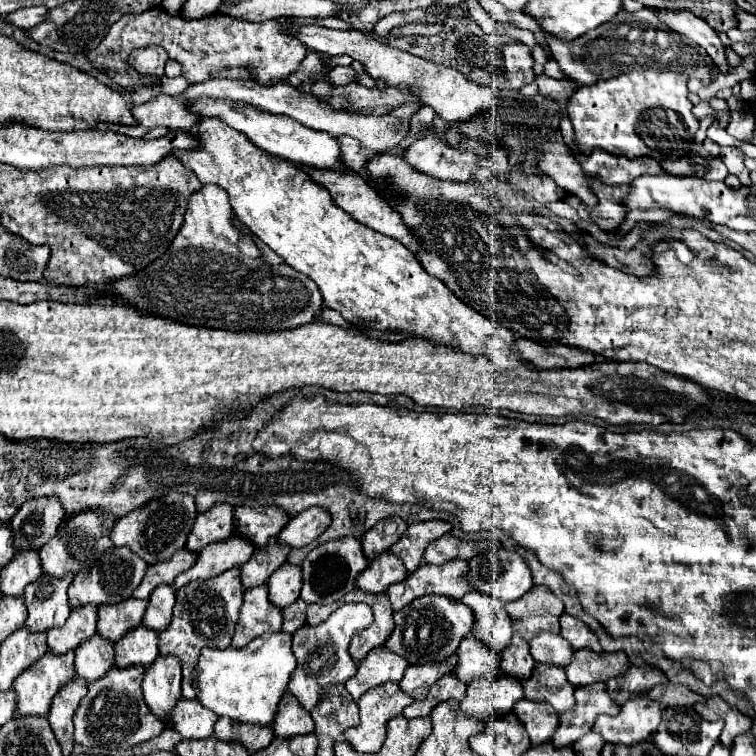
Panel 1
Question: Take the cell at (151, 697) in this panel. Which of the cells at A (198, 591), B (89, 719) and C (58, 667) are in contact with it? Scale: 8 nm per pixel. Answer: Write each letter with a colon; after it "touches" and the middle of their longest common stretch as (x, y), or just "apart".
A: touches (181, 669)
B: touches (146, 702)
C: apart

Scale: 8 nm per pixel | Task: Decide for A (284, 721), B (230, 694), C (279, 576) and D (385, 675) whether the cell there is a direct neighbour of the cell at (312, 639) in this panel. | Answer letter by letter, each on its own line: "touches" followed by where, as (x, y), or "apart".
A: touches (298, 700)
B: touches (295, 659)
C: apart
D: touches (353, 674)

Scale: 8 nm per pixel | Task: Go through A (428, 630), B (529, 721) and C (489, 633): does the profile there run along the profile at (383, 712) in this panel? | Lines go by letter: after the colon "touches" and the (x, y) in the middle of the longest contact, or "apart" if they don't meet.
A: apart
B: apart
C: apart

